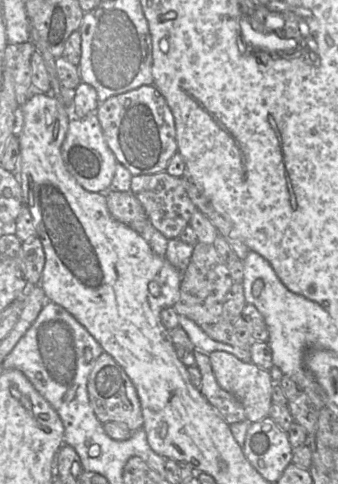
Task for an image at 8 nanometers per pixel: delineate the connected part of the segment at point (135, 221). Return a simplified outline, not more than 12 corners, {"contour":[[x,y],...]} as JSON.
{"contour":[[107,191],[115,220],[143,237],[154,228],[131,191]]}

